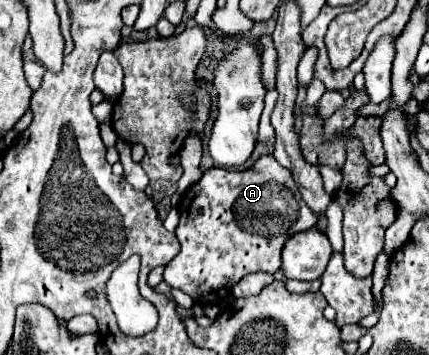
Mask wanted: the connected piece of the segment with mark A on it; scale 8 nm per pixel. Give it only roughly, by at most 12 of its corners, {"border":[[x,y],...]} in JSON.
{"border":[[273,155],[181,195],[163,279],[197,305],[317,219]]}

